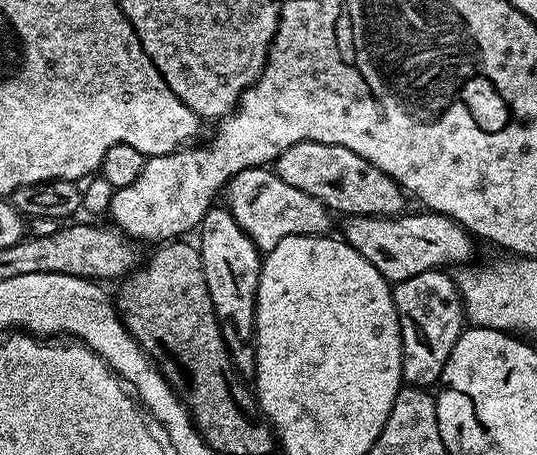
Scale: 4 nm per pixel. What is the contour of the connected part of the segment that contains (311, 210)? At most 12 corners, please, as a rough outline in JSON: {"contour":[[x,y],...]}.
{"contour":[[272,167],[223,204],[264,254],[292,235],[329,236],[334,217]]}

